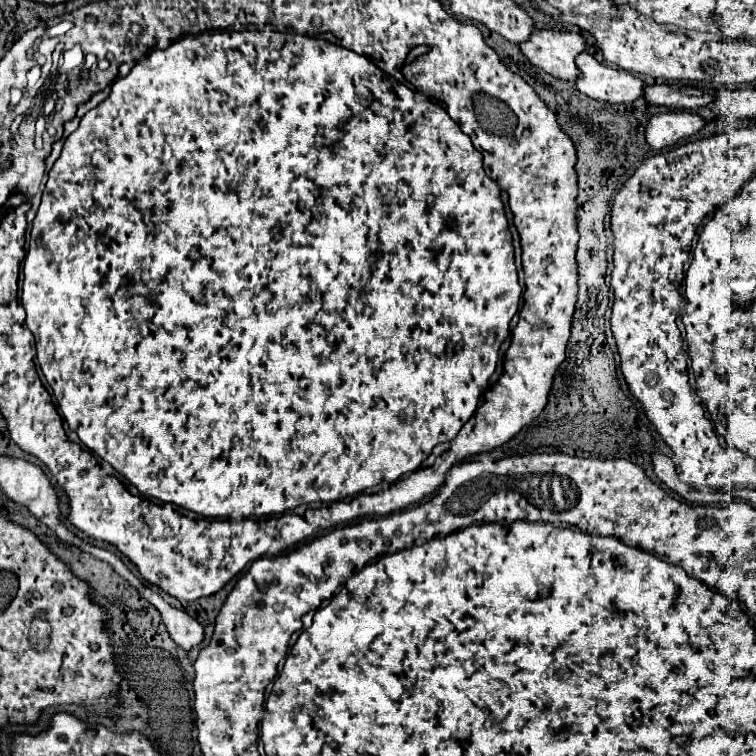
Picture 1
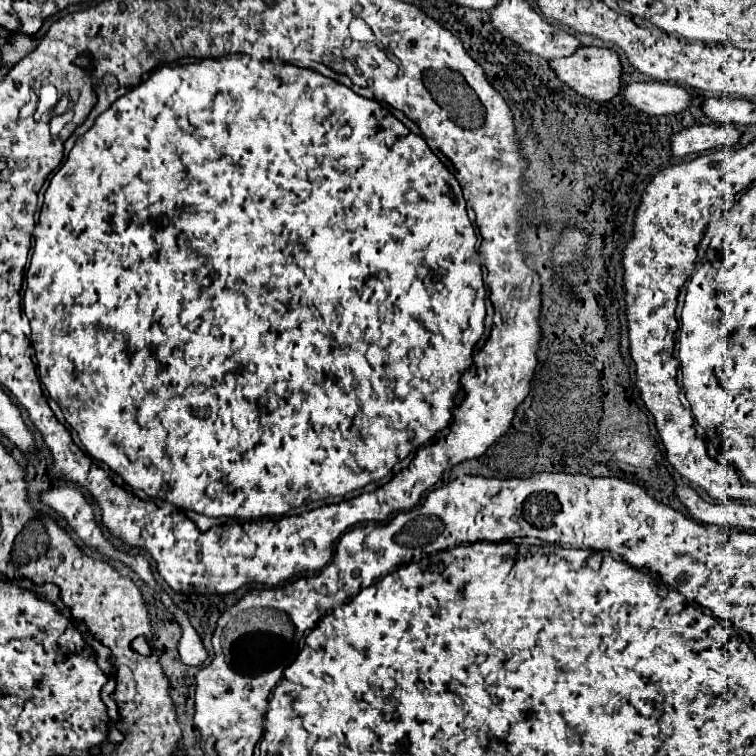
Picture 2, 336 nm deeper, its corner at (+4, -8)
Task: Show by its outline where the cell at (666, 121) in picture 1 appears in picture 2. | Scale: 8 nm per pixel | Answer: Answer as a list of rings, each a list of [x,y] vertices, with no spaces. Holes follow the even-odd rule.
[[[700,124],[680,130],[672,136],[672,154],[686,156],[686,154],[700,154],[706,150],[716,148],[732,148],[738,144],[740,132],[732,124]]]

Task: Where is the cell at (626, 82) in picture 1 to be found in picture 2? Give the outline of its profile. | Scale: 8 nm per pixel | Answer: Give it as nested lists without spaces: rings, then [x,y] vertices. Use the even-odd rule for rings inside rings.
[[[634,82],[620,90],[632,106],[644,110],[652,116],[664,114],[678,114],[690,106],[692,96],[678,84],[664,84],[664,82]]]

